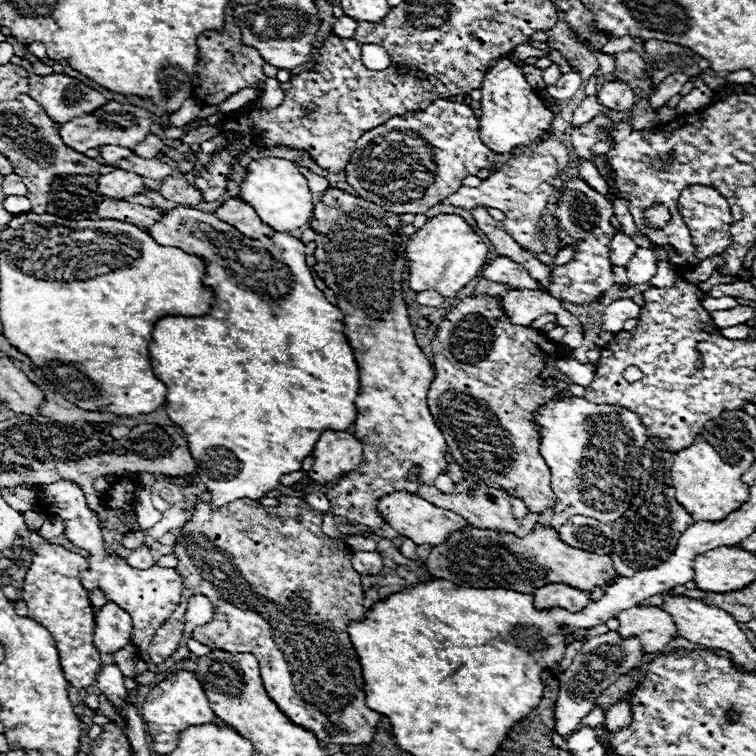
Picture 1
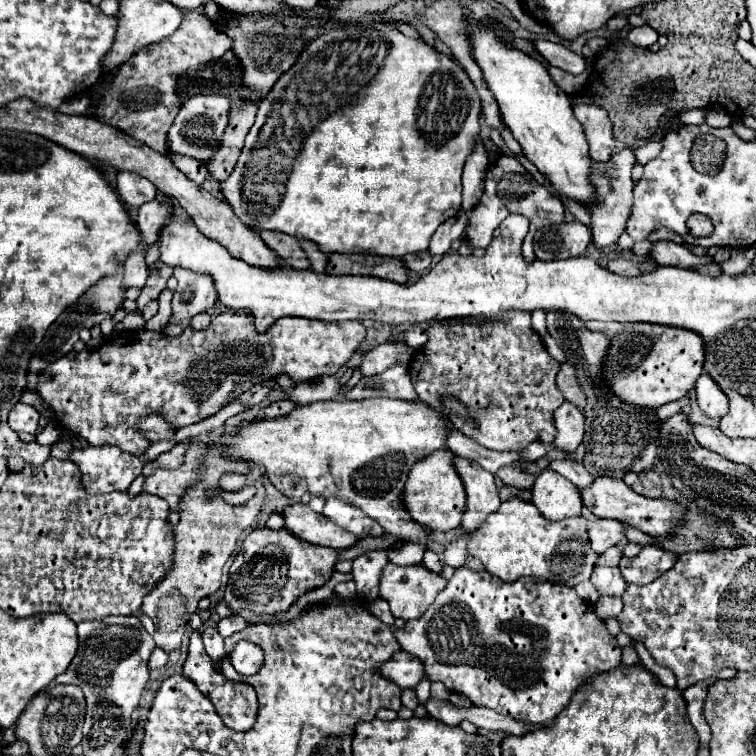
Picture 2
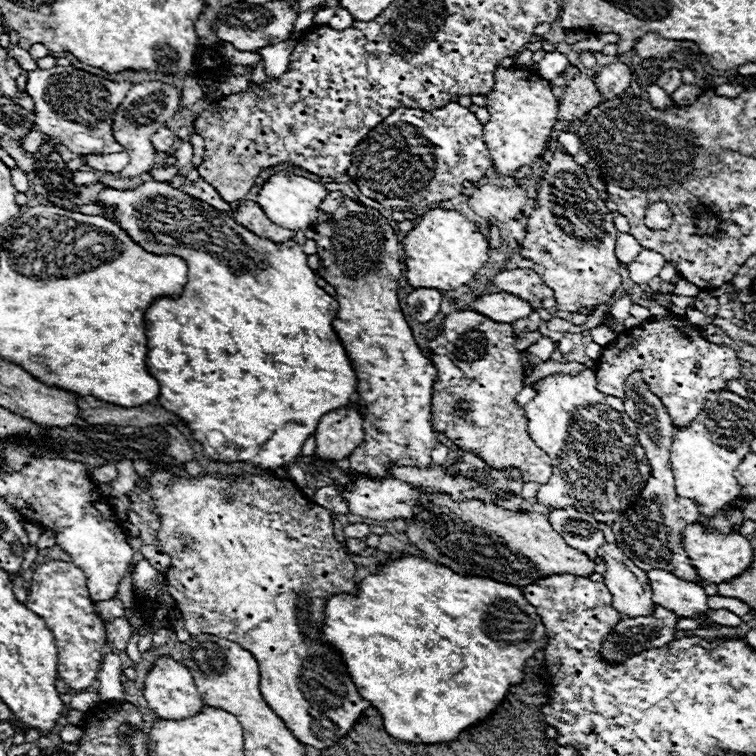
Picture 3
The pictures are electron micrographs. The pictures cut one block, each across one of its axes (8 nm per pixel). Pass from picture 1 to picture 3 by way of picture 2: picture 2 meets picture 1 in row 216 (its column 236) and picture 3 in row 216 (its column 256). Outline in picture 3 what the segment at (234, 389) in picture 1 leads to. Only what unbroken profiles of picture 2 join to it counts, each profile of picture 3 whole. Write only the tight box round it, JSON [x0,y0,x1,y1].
[96,180,356,488]

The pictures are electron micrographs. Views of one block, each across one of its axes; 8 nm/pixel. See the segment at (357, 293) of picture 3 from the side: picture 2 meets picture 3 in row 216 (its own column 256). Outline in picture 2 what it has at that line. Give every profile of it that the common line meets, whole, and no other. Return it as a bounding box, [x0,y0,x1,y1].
[36,310,366,458]

